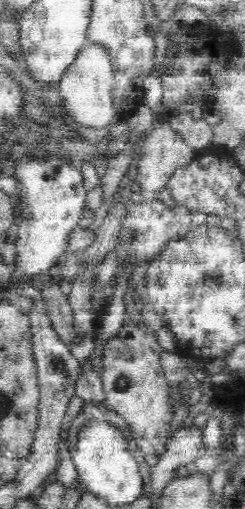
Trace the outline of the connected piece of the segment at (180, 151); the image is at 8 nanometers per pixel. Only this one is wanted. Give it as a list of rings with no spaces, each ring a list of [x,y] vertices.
[[[167,124],[156,128],[150,137],[138,141],[136,150],[140,154],[136,182],[146,194],[160,191],[176,169],[194,163],[199,153],[184,142],[180,132]]]

